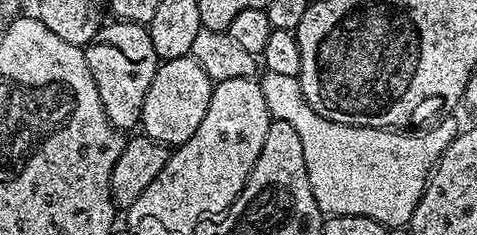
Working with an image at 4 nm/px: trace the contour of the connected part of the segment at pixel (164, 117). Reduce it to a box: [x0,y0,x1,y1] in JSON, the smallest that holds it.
[140,54,214,149]

